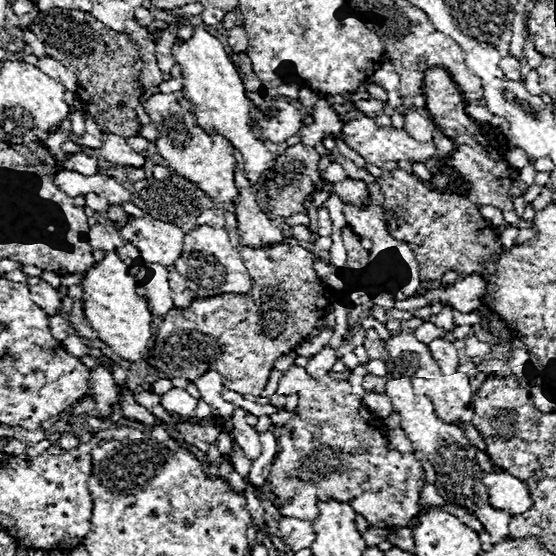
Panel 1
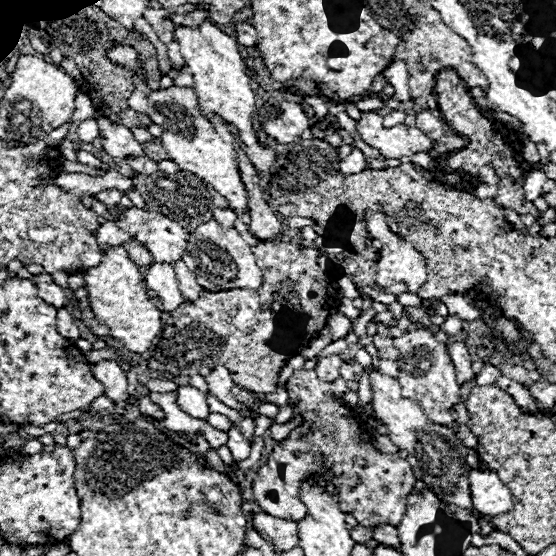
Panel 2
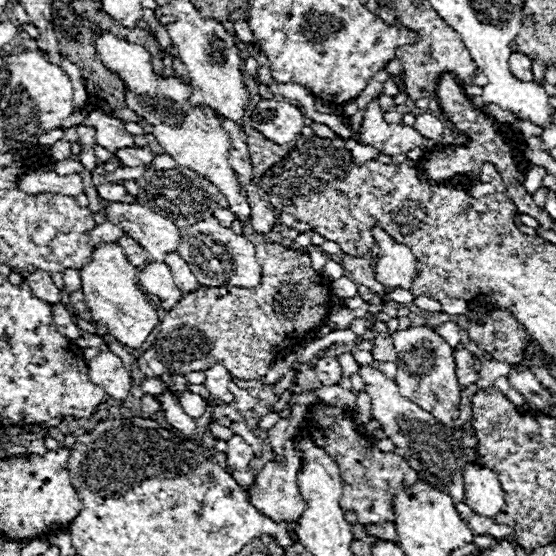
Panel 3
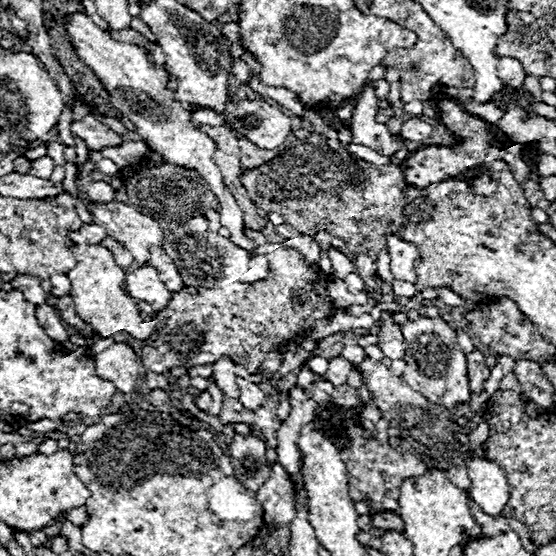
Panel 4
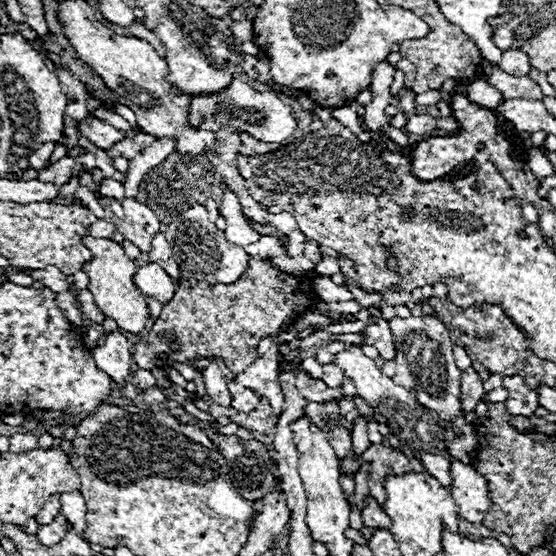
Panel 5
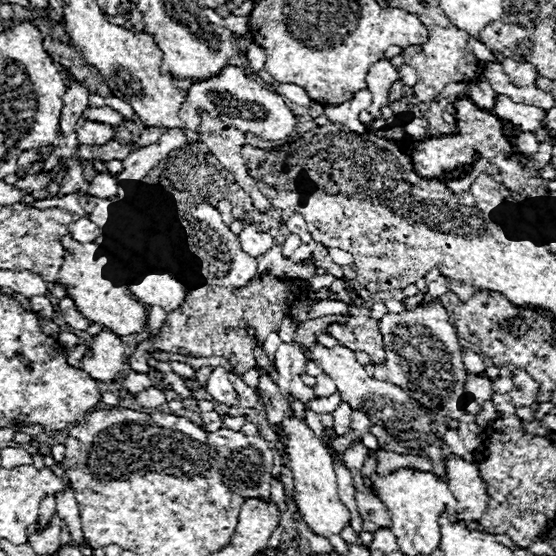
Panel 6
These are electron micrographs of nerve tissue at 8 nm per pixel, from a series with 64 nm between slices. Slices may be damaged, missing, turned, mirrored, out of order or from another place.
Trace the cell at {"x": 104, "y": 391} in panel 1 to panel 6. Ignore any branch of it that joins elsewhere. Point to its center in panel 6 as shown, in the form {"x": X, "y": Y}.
{"x": 108, "y": 347}

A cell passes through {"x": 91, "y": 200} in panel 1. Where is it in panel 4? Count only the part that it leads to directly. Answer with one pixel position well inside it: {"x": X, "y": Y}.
{"x": 101, "y": 192}

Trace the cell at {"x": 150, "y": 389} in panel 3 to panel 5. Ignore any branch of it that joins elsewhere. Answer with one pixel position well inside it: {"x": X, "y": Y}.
{"x": 144, "y": 379}

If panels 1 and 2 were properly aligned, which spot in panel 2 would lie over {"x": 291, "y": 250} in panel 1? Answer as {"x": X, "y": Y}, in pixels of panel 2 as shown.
{"x": 302, "y": 249}

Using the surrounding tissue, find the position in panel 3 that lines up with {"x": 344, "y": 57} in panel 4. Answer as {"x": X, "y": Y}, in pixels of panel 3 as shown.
{"x": 353, "y": 53}

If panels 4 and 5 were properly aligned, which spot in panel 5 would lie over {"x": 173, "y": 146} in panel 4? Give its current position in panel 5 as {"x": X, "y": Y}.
{"x": 177, "y": 143}

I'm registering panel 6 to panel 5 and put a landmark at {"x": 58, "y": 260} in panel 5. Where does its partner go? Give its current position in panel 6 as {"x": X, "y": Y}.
{"x": 38, "y": 264}

